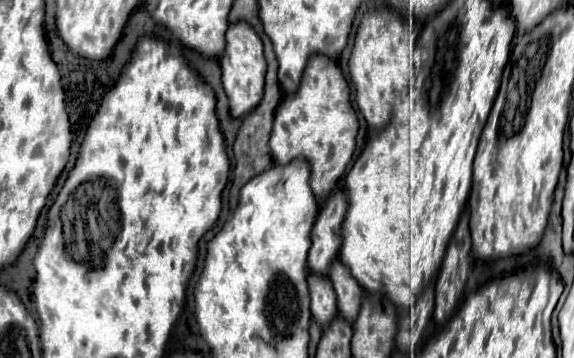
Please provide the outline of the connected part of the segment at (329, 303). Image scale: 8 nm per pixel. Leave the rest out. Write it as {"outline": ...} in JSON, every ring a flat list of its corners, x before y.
{"outline":[[309,272,307,282,309,282,309,294,311,294,311,314,321,326,327,326,337,314,333,284,329,282,327,276,315,274,315,272]]}

